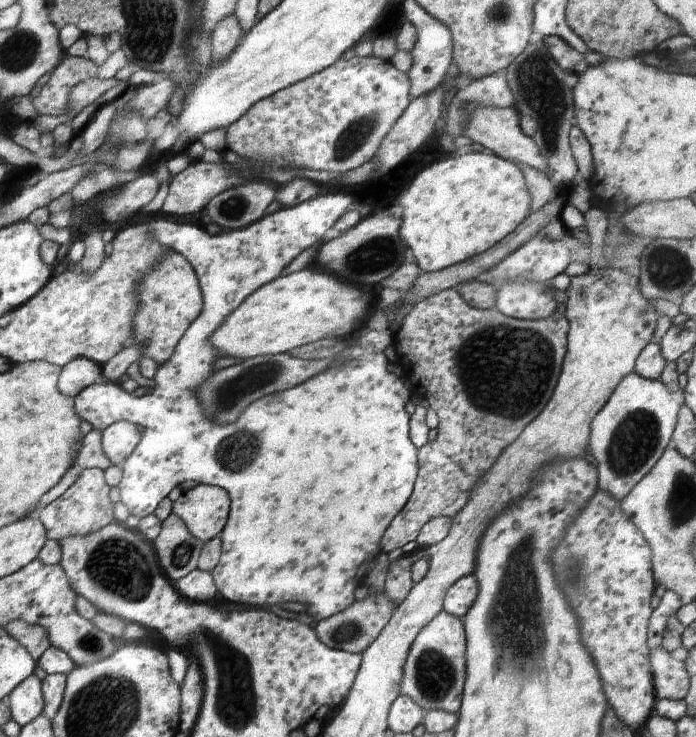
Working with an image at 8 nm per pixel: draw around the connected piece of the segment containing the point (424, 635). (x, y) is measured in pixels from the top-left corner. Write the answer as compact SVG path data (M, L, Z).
M442 610L414 638L404 663L400 692L428 710L458 713L466 680L466 634L462 618Z

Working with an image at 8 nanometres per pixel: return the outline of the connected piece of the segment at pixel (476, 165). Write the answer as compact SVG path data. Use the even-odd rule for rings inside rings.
M494 153L455 155L434 162L412 176L407 187L400 189L396 204L402 208L400 238L413 252L416 264L424 273L438 272L453 264L471 260L502 238L508 236L531 213L530 190L518 166Z

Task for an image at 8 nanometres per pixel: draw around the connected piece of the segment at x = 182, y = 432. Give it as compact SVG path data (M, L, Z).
M338 192L334 194L320 194L316 198L311 198L290 208L280 208L273 214L264 215L260 220L244 228L231 231L224 230L223 234L213 236L200 226L177 224L165 219L154 220L146 224L148 230L150 230L150 236L158 244L162 244L162 246L180 253L192 265L194 272L197 273L202 291L204 303L202 312L186 329L184 336L178 341L174 349L174 354L170 356L170 360L166 364L160 364L158 367L154 378L155 385L151 394L141 397L132 396L119 383L114 384L114 382L100 381L96 382L96 384L91 384L88 388L84 388L78 396L74 397L76 401L74 408L78 416L81 416L82 420L90 423L92 429L104 431L108 426L120 420L131 422L141 429L141 442L138 443L133 454L121 465L123 474L122 480L118 484L120 500L128 508L130 515L141 519L152 514L158 508L158 504L168 496L173 488L188 480L223 488L230 495L231 504L226 526L221 530L222 552L216 568L211 572L217 592L220 592L224 600L228 601L229 604L238 602L240 604L248 604L248 606L260 606L260 608L261 606L274 606L274 604L280 604L280 602L298 602L298 604L304 604L308 608L306 613L310 614L317 623L336 613L344 612L355 601L354 592L356 592L356 588L364 583L368 566L372 564L373 558L381 552L380 542L384 530L390 526L394 517L406 506L406 502L408 502L412 494L416 476L418 476L418 449L410 440L410 415L406 412L406 402L408 402L413 394L410 390L410 387L413 385L406 380L400 365L396 366L394 372L388 370L389 360L386 354L384 354L384 350L391 345L393 334L388 329L384 330L384 332L366 330L360 338L355 339L354 344L350 344L348 350L344 350L344 352L334 356L334 364L330 368L326 368L318 376L314 376L314 378L310 378L310 380L306 380L306 382L294 388L289 388L287 391L269 394L254 400L250 406L246 406L242 410L238 420L228 422L228 424L218 424L218 422L206 418L204 412L202 412L202 406L198 404L198 396L196 394L198 394L200 384L204 384L210 376L214 376L216 371L213 366L216 360L221 357L220 352L210 344L210 335L214 334L215 330L218 330L224 319L228 318L228 315L234 312L250 294L256 292L258 288L268 284L271 280L278 278L284 268L298 254L312 245L317 246L323 242L325 232L334 226L334 223L346 212L346 209L348 210L348 206L355 199L351 195Z

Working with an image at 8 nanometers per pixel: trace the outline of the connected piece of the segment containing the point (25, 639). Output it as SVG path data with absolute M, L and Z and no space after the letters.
M14 620L13 623L6 624L3 628L35 658L42 656L44 651L51 646L48 632L40 625L28 624L23 620Z

